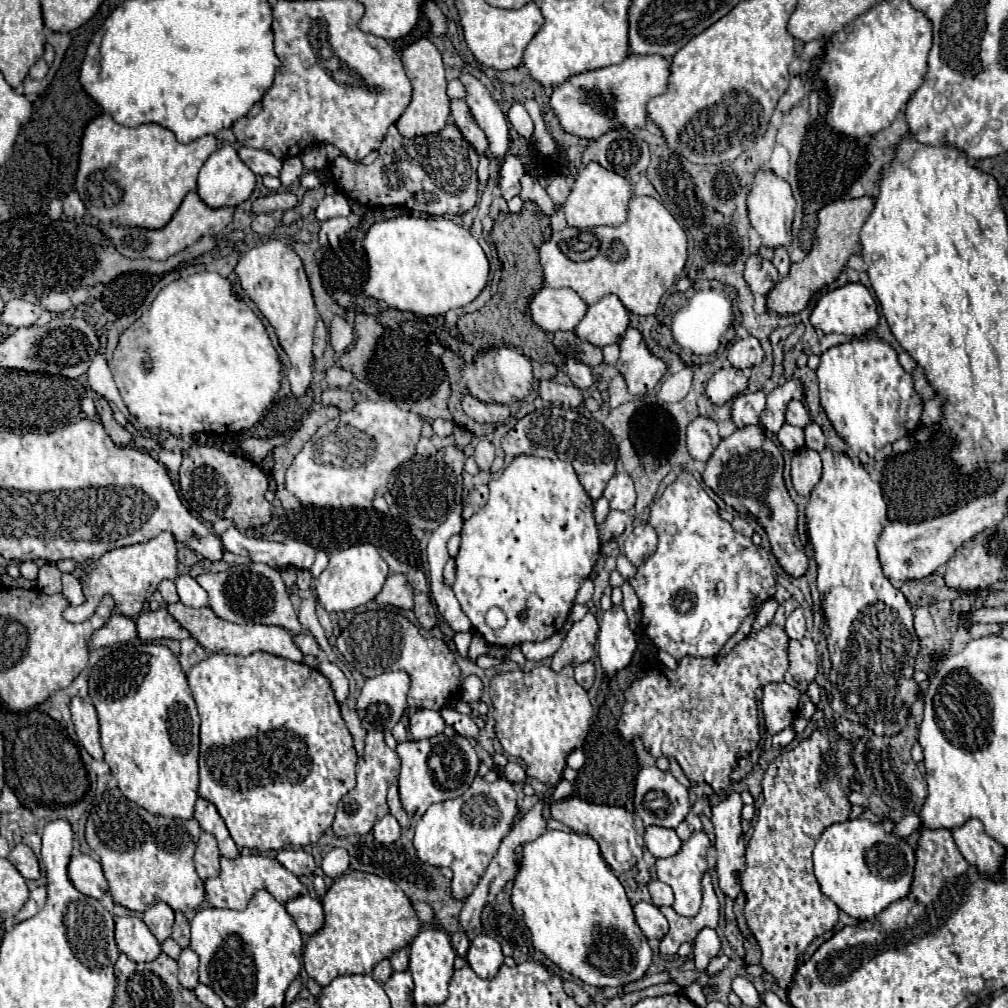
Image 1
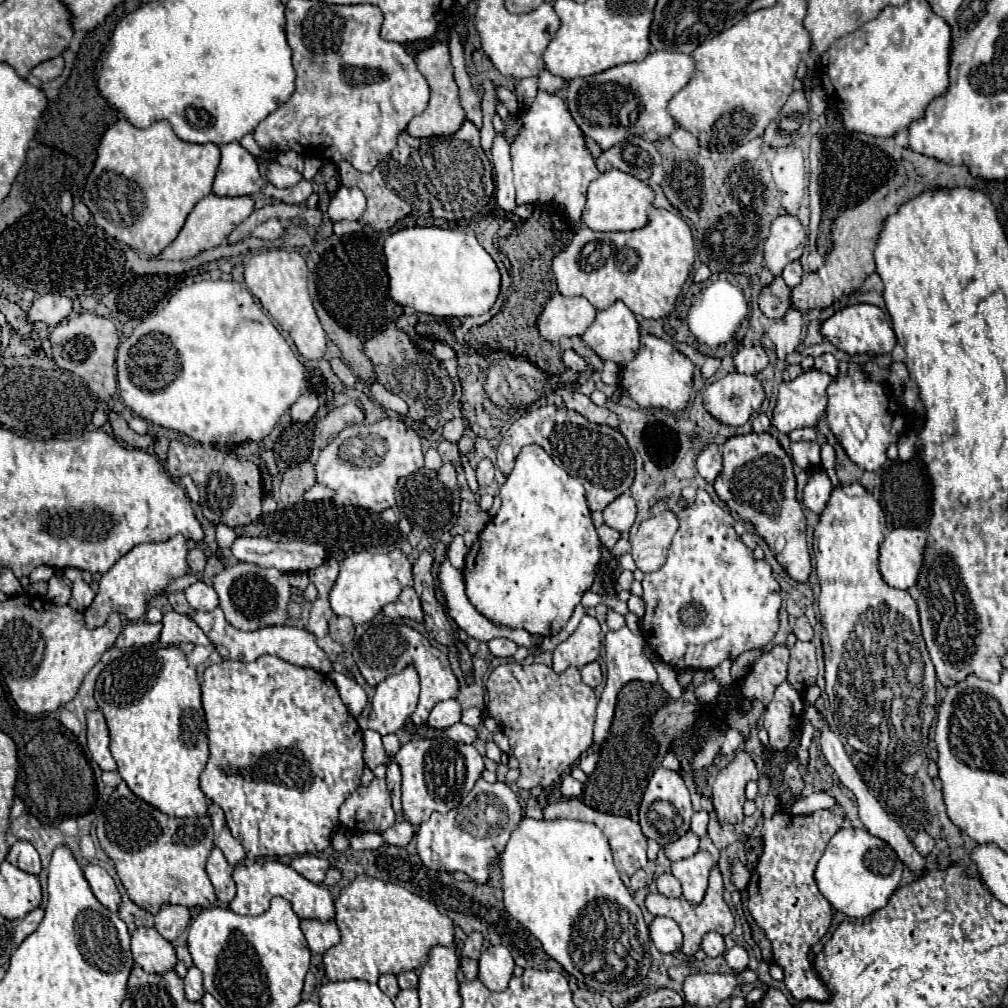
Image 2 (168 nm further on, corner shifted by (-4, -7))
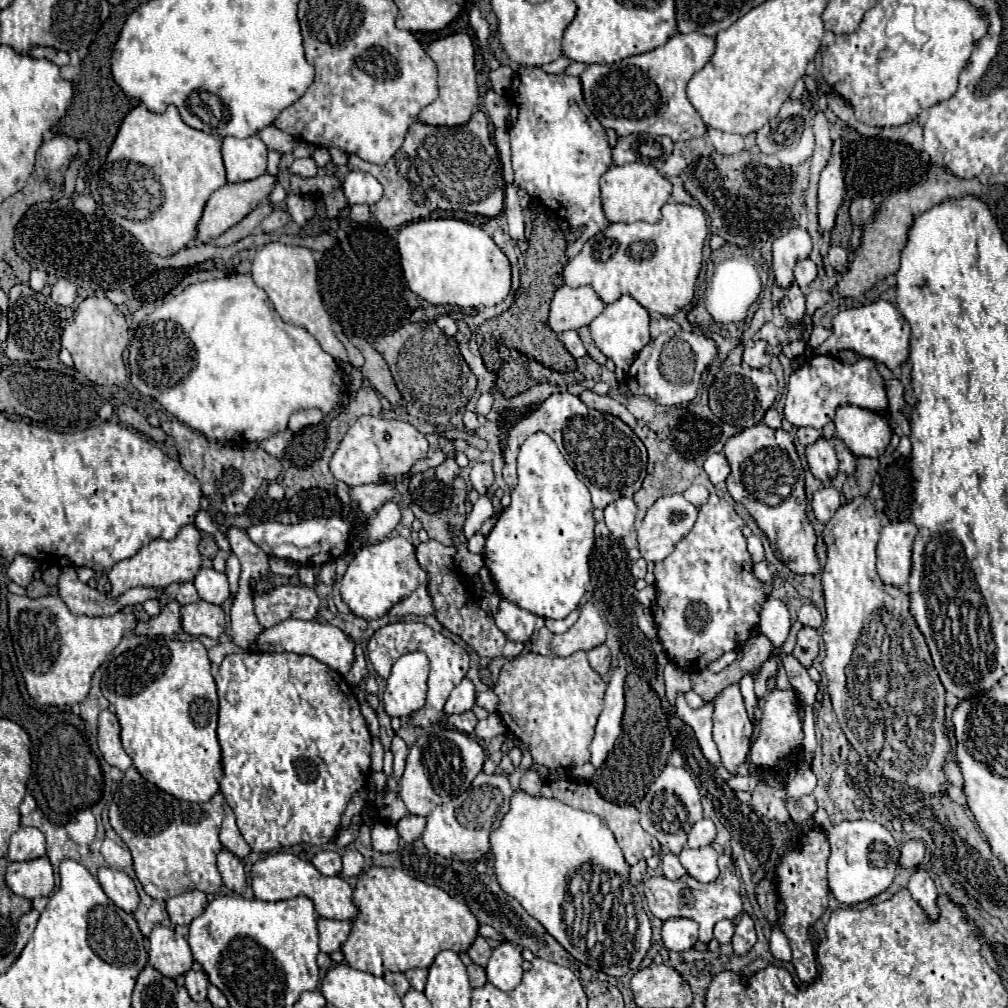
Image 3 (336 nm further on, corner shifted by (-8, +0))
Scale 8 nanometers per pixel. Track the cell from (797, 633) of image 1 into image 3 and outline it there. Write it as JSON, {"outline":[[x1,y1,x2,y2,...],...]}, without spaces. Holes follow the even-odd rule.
{"outline":[[806,603,806,605,802,605,800,611,798,611,798,621,800,621,802,625,808,625,808,627,818,629,818,627,822,625,822,615,820,615,820,611,818,611,812,603]]}

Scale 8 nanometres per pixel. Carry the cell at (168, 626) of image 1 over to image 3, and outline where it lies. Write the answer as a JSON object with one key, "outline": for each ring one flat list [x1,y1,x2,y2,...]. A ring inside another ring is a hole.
{"outline":[[208,601,182,607,182,629,194,637,206,635,218,639,224,633,224,609]]}

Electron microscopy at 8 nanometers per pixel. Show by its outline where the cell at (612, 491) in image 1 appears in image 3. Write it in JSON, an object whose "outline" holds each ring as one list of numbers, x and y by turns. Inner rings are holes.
{"outline":[[620,497,604,509,604,523,612,537,624,537,632,531,636,517,636,503,630,497]]}

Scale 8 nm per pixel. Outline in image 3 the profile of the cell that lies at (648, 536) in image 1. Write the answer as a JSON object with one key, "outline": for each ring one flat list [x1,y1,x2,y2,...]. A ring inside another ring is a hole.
{"outline":[[664,495,658,497,656,503,646,511,646,517,638,529,638,543,640,543,640,553,646,561,662,561,664,557,668,557,676,543,680,539,684,539,690,529,694,527,698,517,698,507,694,507,690,501,684,499,684,495]]}

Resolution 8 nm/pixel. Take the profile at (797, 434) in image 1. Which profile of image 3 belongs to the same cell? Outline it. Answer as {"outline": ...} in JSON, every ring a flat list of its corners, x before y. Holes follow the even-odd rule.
{"outline":[[820,437,820,441,816,441,814,445,806,447,806,459,812,475,822,483,830,483,838,475,836,451,824,437]]}

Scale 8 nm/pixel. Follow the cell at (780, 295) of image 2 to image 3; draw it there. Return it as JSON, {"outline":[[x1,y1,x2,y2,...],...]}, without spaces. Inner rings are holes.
{"outline":[[794,283,792,287,786,289,786,297,778,305,780,313,788,319,792,327,804,325,804,315,806,315,806,299,800,291,800,287]]}

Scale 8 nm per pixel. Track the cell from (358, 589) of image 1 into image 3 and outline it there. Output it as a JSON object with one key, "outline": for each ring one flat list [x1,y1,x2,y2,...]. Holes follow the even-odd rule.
{"outline":[[388,537,382,543,362,547,350,561,342,579,342,599,350,611,362,619,386,615,398,601,406,599,418,585,428,585,430,575,416,559,416,549,404,537]]}

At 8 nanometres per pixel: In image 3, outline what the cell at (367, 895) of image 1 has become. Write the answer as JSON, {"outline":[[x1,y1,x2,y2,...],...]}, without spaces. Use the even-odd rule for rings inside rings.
{"outline":[[372,867,362,873,354,889,354,903,360,913,352,921,352,931,342,945,342,953,350,967,376,977,382,977,386,971,428,969,440,951,468,951,478,937,478,919,466,903,450,897,436,885,410,877,402,869]]}

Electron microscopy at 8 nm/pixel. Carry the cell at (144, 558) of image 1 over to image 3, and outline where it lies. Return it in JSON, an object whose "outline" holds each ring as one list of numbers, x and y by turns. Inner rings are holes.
{"outline":[[186,525,174,541,154,539,148,545,144,545,134,557,118,561,108,573,108,579,112,583,112,597,122,595,130,587,160,587,160,589,164,589,170,583,194,581,194,577,202,565,202,555,198,551,198,543,200,543,200,531,194,525]]}

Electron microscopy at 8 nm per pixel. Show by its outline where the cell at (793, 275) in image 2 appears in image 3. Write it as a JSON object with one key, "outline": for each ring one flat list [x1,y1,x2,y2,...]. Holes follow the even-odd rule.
{"outline":[[812,259,798,261,798,263,796,263,796,269,794,269,794,275,796,275,796,283,798,283,798,287,806,287,806,285,810,285,810,283,816,279,816,275,818,275,818,271,816,271,816,263,814,263]]}

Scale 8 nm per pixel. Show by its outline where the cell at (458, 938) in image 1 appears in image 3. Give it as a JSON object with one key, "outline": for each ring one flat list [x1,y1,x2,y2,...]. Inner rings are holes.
{"outline":[[468,965,468,975,470,975,470,985,472,987,482,987,486,983,486,971,480,965]]}

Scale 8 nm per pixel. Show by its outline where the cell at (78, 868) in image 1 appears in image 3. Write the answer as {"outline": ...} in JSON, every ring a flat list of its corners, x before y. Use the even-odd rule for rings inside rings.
{"outline":[[102,867,98,871,98,881,104,889,104,893,126,913,134,913,138,903,140,903,140,895,136,891,134,881,120,869,112,869,112,867]]}

